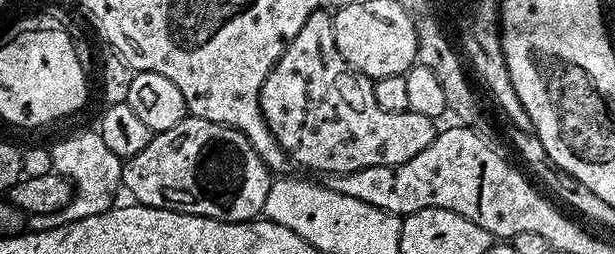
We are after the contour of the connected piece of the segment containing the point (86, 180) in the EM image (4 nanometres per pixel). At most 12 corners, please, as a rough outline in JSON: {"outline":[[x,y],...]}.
{"outline":[[98,130],[52,142],[54,174],[71,182],[57,213],[30,216],[48,231],[116,206],[124,160]]}

